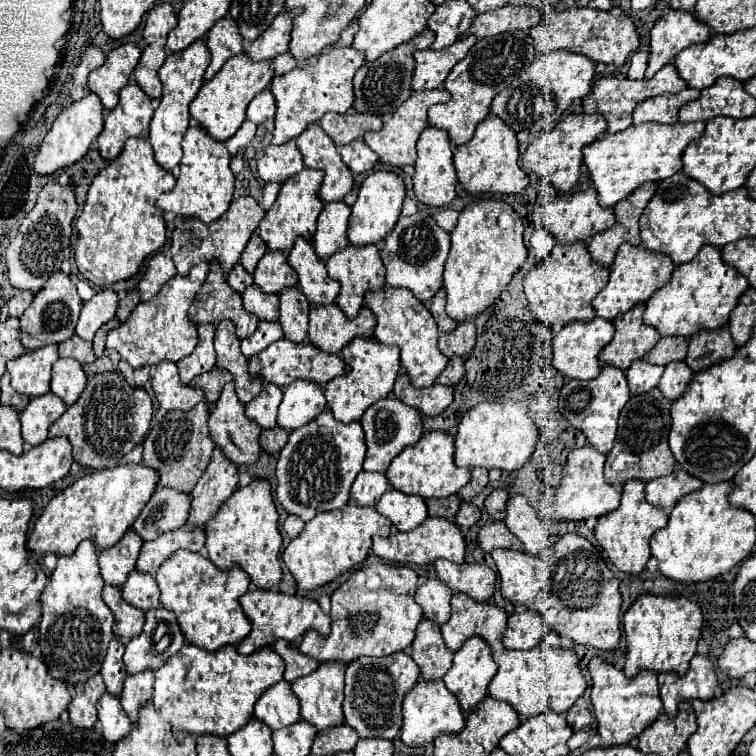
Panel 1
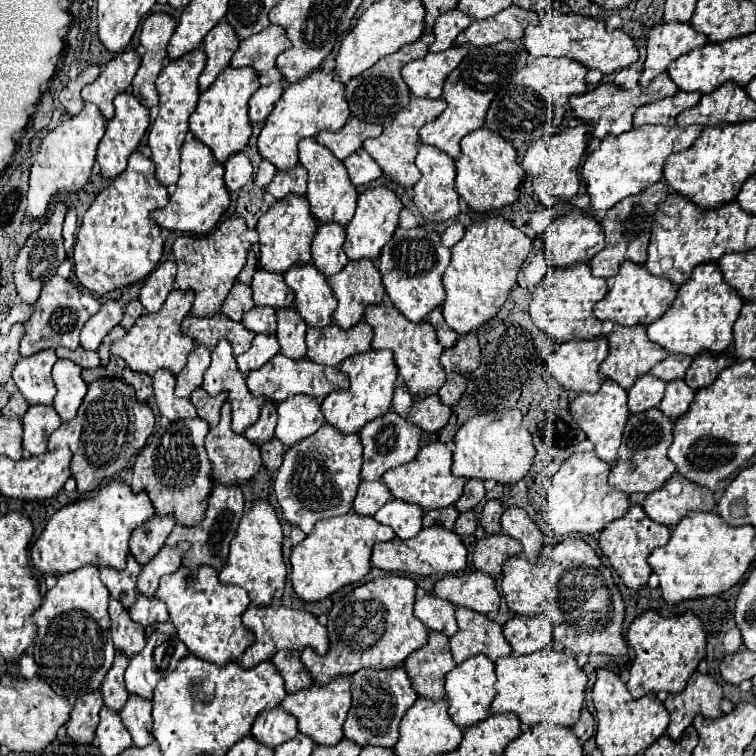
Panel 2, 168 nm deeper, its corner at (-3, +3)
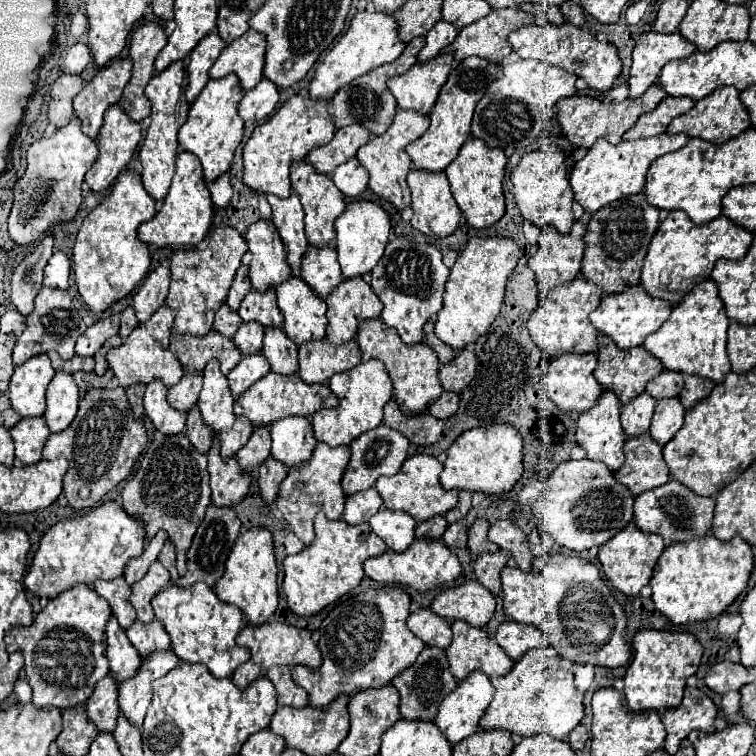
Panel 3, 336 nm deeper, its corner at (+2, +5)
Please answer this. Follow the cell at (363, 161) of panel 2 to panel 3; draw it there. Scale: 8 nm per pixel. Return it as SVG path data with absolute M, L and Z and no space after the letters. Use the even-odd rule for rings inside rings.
M350 159L346 163L342 163L334 173L332 173L332 181L334 185L340 189L340 193L348 199L356 199L360 197L366 187L368 187L368 173L364 171L364 167L358 163L358 159Z

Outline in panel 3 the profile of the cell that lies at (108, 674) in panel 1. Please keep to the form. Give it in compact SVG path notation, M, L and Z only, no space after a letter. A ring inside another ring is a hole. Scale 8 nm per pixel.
M108 675L96 683L94 695L86 701L84 709L86 709L86 715L90 717L90 723L94 723L100 733L114 731L116 719L120 715L120 711L118 711L118 687Z

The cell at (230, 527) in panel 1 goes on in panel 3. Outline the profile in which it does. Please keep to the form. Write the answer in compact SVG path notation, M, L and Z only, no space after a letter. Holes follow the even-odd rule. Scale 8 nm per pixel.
M254 527L254 529L244 531L236 539L236 545L230 551L228 561L226 561L226 571L218 579L214 591L216 591L220 601L236 605L238 609L242 609L248 625L262 625L274 615L274 611L278 607L276 577L278 577L278 567L274 561L272 535L266 529Z

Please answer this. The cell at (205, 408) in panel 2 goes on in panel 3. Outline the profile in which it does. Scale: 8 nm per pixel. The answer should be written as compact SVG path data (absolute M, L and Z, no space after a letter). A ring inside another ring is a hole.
M194 407L188 415L186 421L186 437L190 439L190 443L204 455L208 455L210 447L212 447L212 431L204 425L198 407Z

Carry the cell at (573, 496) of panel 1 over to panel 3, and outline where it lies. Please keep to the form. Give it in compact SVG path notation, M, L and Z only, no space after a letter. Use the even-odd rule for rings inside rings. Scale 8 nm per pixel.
M570 459L560 463L548 479L548 489L542 499L538 499L534 515L546 527L550 539L554 539L560 547L582 553L604 545L618 531L622 531L634 517L632 505L634 495L614 479L614 473L604 463Z

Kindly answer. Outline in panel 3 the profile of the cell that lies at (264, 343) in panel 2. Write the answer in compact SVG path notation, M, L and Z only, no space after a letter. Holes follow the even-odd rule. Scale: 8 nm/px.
M250 355L244 357L230 373L228 373L228 387L234 399L238 399L250 385L254 385L258 379L262 379L266 373L270 373L270 365L266 363L264 355Z

